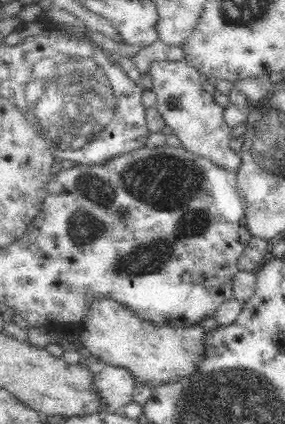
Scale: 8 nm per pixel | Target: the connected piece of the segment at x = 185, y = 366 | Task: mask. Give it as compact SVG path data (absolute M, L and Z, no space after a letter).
M97 299L89 304L88 315L77 329L80 343L93 357L97 357L106 365L122 367L132 373L136 383L157 387L169 380L187 379L195 375L196 368L205 357L205 329L201 324L189 327L171 327L141 320L135 313L128 311L113 299Z

